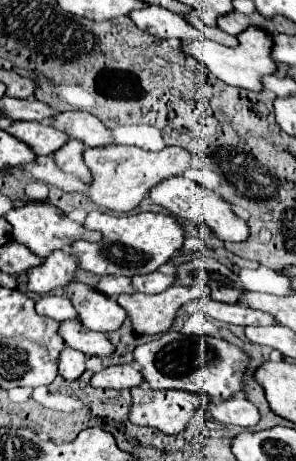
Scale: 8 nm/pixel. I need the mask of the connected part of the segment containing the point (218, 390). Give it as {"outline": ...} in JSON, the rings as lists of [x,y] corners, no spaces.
{"outline":[[[167,331],[159,339],[139,345],[135,361],[141,365],[145,381],[153,389],[183,389],[191,393],[207,393],[211,401],[227,401],[245,389],[243,375],[249,367],[249,355],[237,345],[205,335],[183,335]]]}

